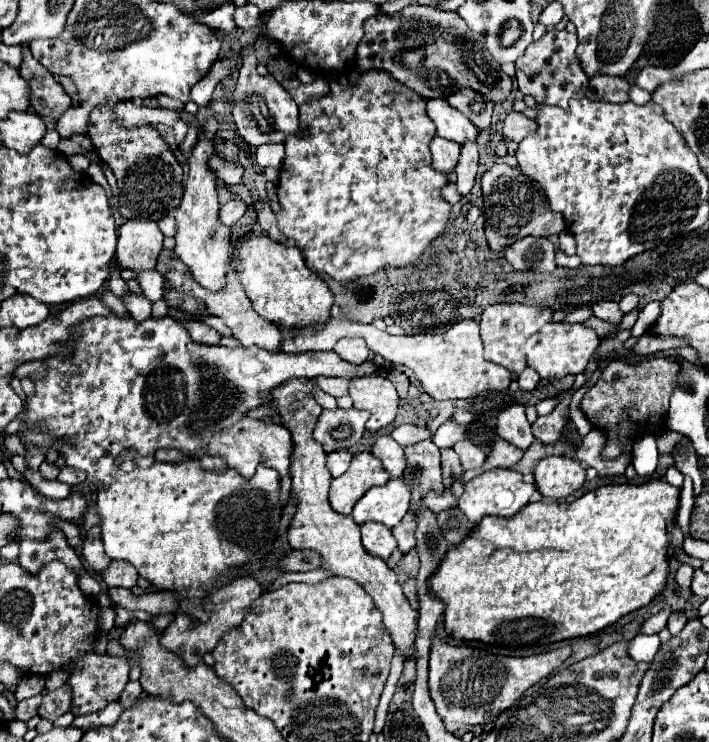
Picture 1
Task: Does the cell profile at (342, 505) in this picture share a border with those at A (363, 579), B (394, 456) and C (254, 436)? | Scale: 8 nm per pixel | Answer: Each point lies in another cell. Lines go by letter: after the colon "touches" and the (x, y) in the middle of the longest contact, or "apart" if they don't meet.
A: touches (331, 505)
B: touches (380, 463)
C: apart

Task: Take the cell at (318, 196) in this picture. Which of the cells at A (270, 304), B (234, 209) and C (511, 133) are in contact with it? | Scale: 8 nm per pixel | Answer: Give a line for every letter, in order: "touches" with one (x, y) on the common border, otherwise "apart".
A: touches (303, 256)
B: apart
C: apart

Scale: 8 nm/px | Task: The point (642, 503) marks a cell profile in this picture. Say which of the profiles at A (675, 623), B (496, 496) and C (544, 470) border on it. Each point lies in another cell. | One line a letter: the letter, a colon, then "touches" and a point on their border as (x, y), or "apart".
A: apart
B: touches (502, 516)
C: touches (553, 499)

